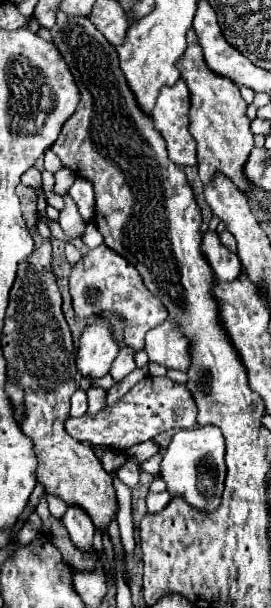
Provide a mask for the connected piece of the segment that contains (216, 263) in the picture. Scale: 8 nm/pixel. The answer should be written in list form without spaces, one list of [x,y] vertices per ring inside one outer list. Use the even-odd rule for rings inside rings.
[[[208,230],[204,236],[202,236],[202,254],[204,258],[208,260],[214,276],[218,280],[226,280],[226,282],[232,282],[238,278],[240,274],[240,260],[236,254],[232,254],[226,246],[222,246],[220,238],[216,232]]]

